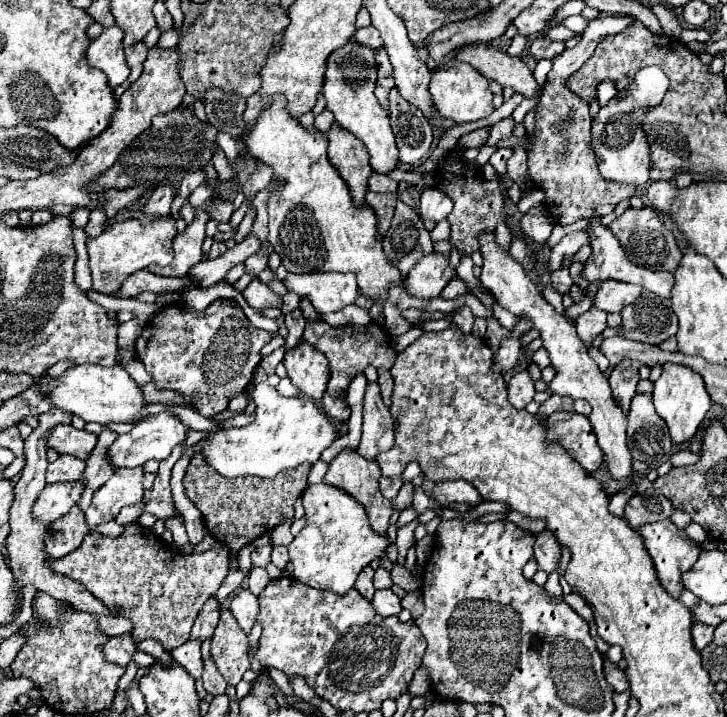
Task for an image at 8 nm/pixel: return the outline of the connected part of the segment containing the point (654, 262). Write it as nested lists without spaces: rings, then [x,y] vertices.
[[[628,207],[620,217],[616,217],[610,229],[618,237],[620,245],[624,247],[626,257],[634,261],[636,265],[646,267],[650,271],[676,271],[678,269],[682,251],[678,249],[672,231],[662,223],[662,219],[652,207],[642,207],[642,209]]]

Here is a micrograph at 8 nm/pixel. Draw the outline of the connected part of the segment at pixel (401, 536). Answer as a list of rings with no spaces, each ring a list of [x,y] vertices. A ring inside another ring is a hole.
[[[416,517],[414,521],[410,521],[408,525],[404,525],[402,529],[398,529],[398,537],[396,537],[396,547],[398,547],[398,563],[404,565],[404,559],[406,559],[406,551],[410,547],[414,547],[416,539],[414,539],[414,529],[418,527],[420,523],[420,517]]]

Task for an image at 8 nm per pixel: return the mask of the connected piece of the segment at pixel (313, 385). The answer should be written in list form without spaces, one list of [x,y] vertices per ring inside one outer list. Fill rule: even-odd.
[[[300,341],[294,349],[286,351],[284,365],[290,381],[310,399],[320,401],[330,377],[326,355],[308,341]]]

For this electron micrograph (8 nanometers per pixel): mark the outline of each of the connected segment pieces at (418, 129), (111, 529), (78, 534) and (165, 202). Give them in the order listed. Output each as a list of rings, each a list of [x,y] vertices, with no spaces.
[[[394,87],[390,91],[390,123],[400,161],[418,165],[432,145],[432,127],[418,107],[412,107]]]
[[[112,520],[98,525],[96,529],[94,529],[94,532],[108,535],[109,537],[117,537],[124,532],[124,527]]]
[[[74,505],[74,509],[70,509],[66,517],[54,521],[48,527],[46,553],[50,553],[52,559],[62,559],[74,553],[74,549],[78,549],[86,533],[88,533],[88,527],[86,527],[84,513],[80,511],[80,507]]]
[[[168,181],[160,183],[160,187],[156,187],[150,195],[148,195],[148,201],[144,207],[140,207],[142,213],[148,213],[148,215],[168,215],[170,213],[170,205],[174,201],[174,189],[170,187]]]

